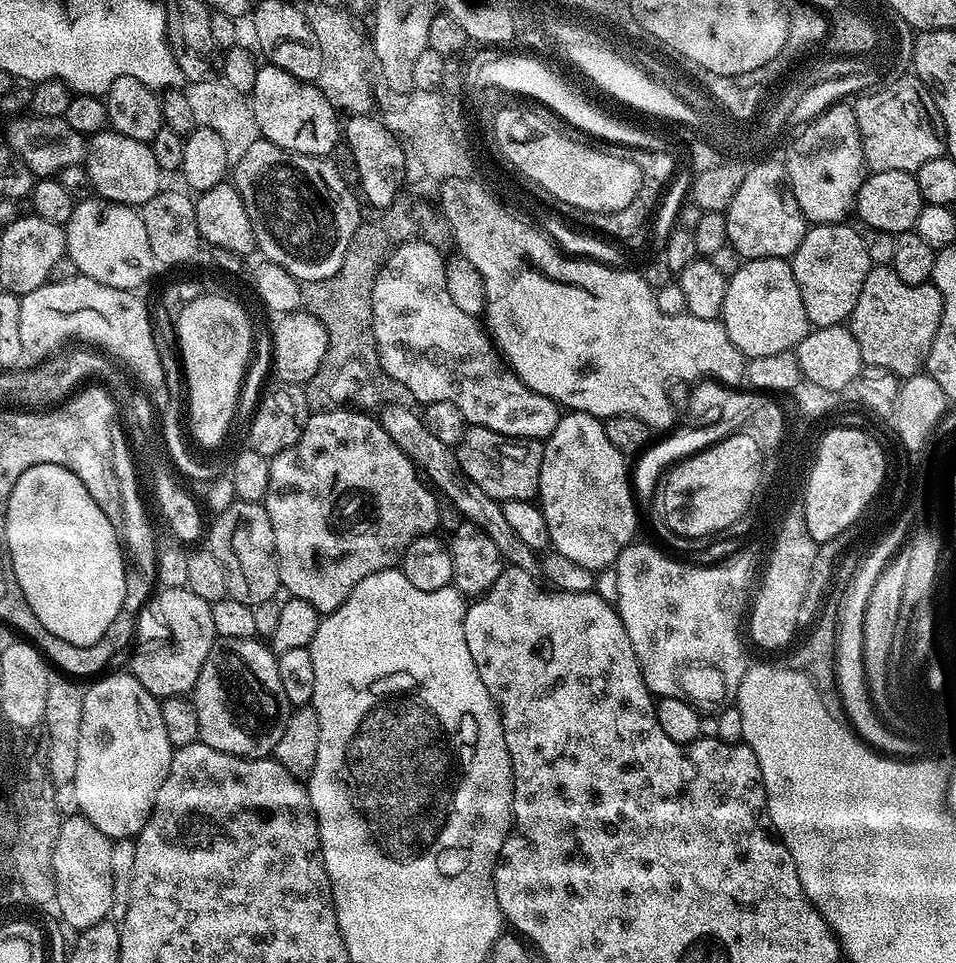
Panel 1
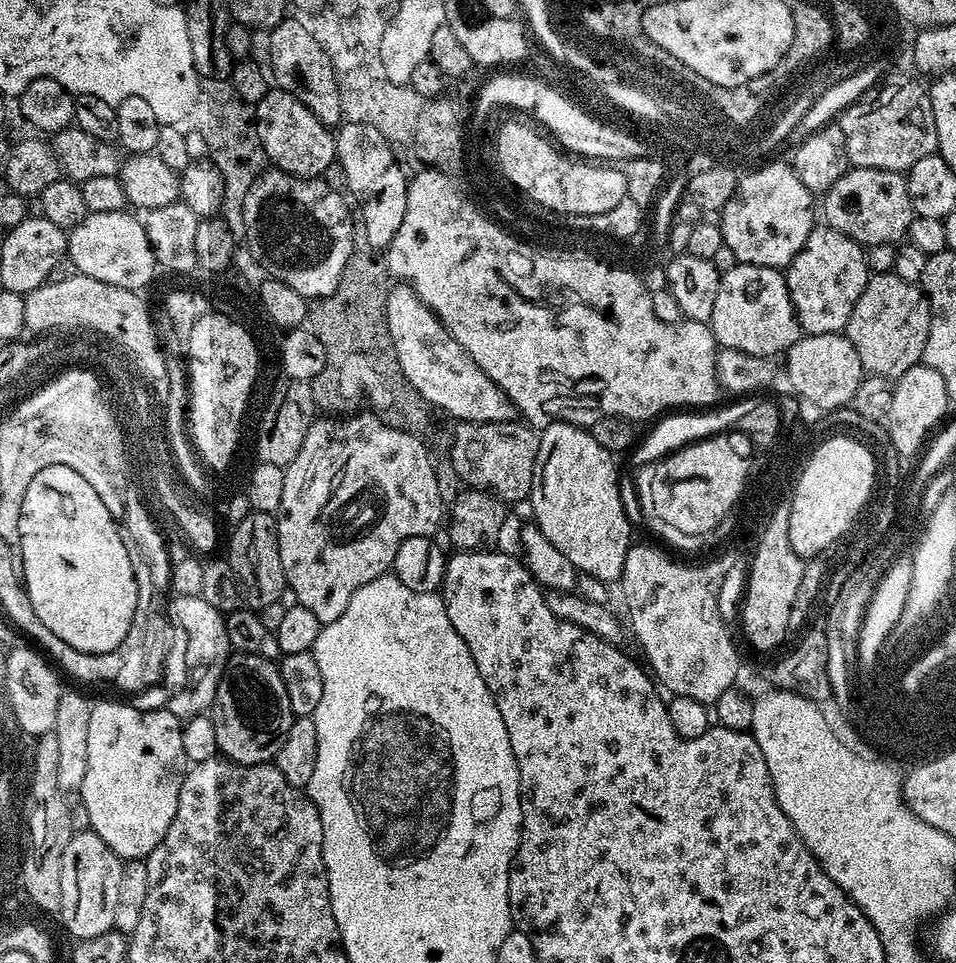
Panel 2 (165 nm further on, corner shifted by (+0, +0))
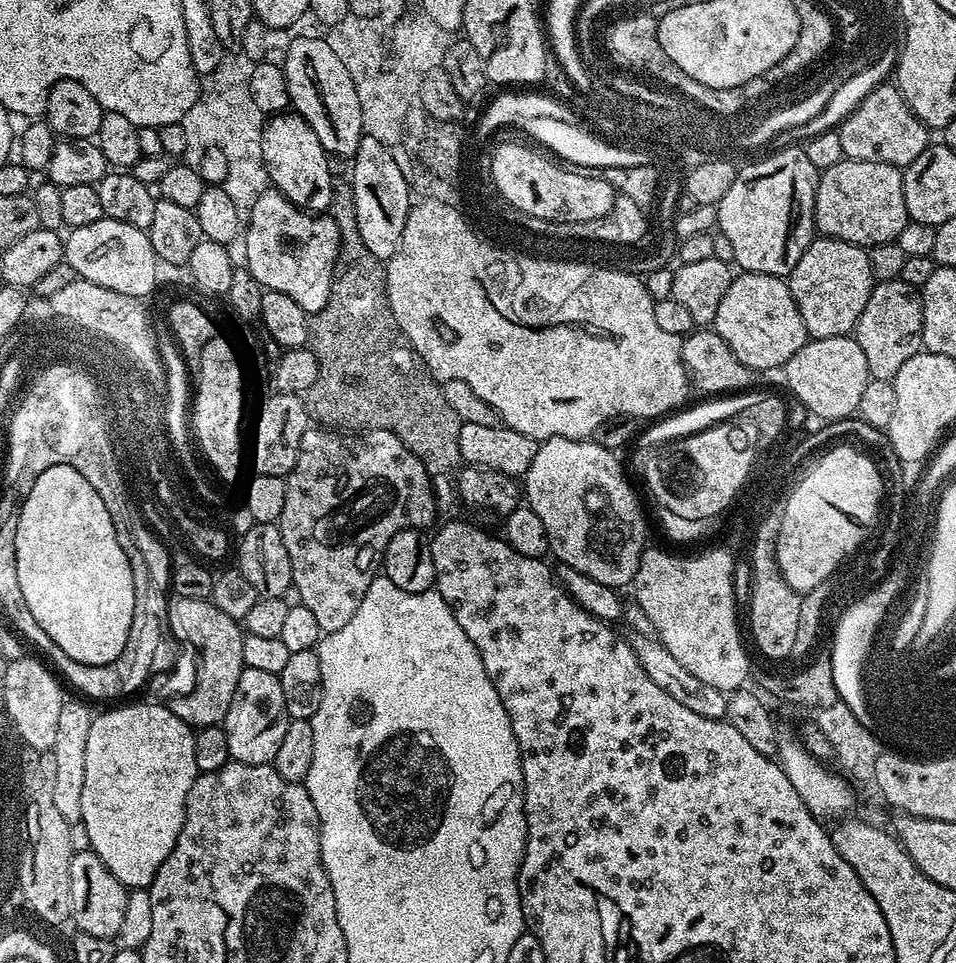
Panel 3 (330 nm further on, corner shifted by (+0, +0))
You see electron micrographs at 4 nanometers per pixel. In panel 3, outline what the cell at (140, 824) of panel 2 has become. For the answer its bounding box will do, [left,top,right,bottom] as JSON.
[80,704,197,890]

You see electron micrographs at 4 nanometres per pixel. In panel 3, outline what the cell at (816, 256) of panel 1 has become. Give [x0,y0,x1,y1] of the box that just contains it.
[786,236,874,340]

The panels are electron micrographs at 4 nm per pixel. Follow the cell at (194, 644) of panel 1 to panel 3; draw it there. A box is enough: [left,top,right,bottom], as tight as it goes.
[168,595,245,729]

